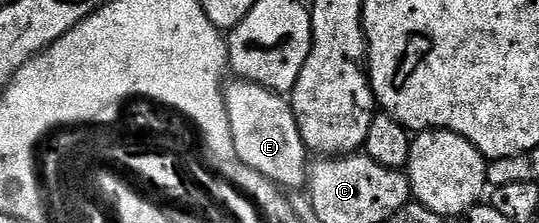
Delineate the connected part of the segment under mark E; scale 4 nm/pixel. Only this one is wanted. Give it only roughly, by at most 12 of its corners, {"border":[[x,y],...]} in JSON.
{"border":[[227,83],[236,157],[303,191],[310,151],[289,99]]}

